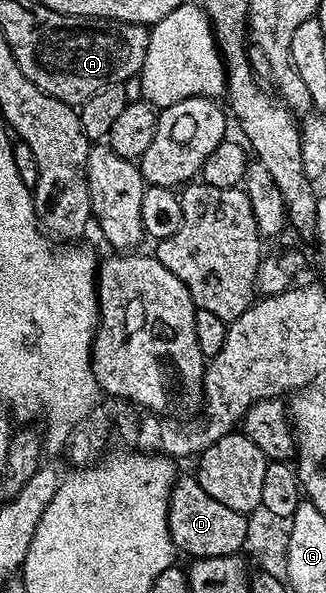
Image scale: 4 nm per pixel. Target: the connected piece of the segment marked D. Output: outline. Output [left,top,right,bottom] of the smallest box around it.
[169,477,247,559]

